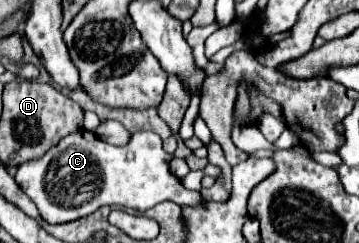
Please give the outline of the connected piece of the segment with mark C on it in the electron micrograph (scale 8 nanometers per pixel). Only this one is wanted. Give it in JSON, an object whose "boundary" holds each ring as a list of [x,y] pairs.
{"boundary":[[[76,131],[50,147],[40,159],[18,165],[16,183],[36,203],[48,223],[66,223],[94,213],[104,205],[146,211],[162,201],[202,207],[202,195],[184,189],[170,171],[172,155],[162,149],[162,139],[150,131],[138,131],[122,147],[100,141],[90,131]]]}

